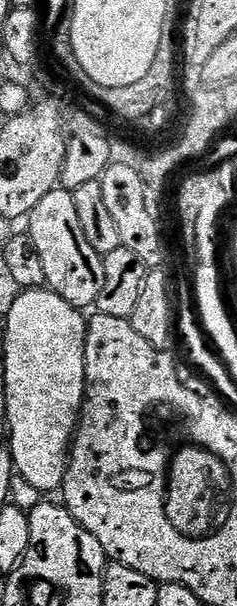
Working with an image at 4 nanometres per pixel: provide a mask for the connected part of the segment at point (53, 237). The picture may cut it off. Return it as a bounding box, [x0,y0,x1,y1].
[27,185,105,309]

